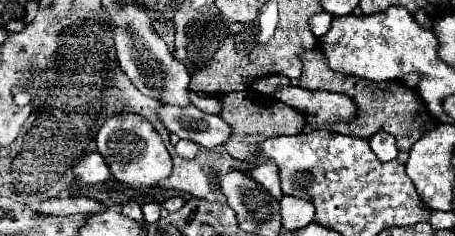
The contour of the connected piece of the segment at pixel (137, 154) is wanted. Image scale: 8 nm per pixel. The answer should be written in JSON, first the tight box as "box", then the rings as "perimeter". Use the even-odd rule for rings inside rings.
{"box":[98,114,172,190],"perimeter":[[[116,114],[98,132],[98,152],[106,160],[112,178],[124,186],[142,190],[152,188],[172,174],[172,158],[152,124],[138,114]]]}

